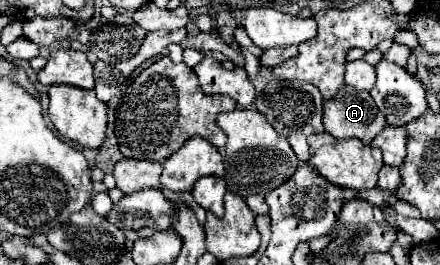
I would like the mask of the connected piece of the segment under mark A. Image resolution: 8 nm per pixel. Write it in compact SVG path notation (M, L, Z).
M344 85L334 99L324 101L324 129L336 139L356 137L368 145L384 127L386 117L384 113L380 113L380 109L376 109L376 103L372 101L372 95L368 91L358 91L350 85Z

